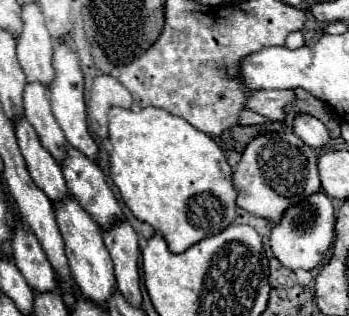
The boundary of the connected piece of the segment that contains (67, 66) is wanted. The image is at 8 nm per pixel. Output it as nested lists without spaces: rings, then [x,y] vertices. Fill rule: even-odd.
[[[63,41],[55,45],[55,57],[53,57],[53,67],[55,67],[55,79],[49,85],[49,99],[51,99],[51,109],[53,115],[59,123],[59,127],[63,129],[67,143],[77,149],[79,153],[83,153],[87,159],[97,161],[97,143],[93,141],[93,137],[89,135],[87,129],[87,113],[85,113],[85,99],[83,99],[83,73],[77,61],[77,53],[71,47],[71,41]]]

